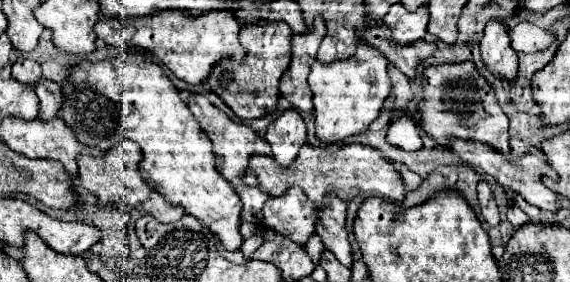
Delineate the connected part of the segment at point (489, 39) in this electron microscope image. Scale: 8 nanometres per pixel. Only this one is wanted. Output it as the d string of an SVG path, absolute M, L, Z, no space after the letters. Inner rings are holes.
M488 21L480 39L480 55L488 71L498 73L506 81L514 81L518 73L518 57L510 47L510 37L500 21Z

